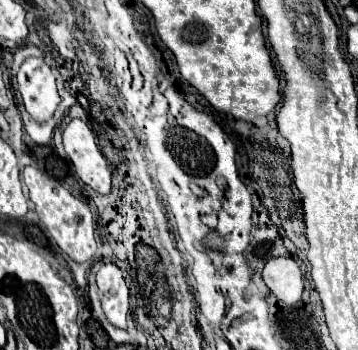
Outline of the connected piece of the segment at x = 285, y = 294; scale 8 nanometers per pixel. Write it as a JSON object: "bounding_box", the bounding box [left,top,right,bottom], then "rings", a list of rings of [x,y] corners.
{"bounding_box":[263,257,303,305],"rings":[[[275,257],[265,263],[263,281],[269,291],[287,305],[301,301],[303,275],[299,265],[291,257]]]}

